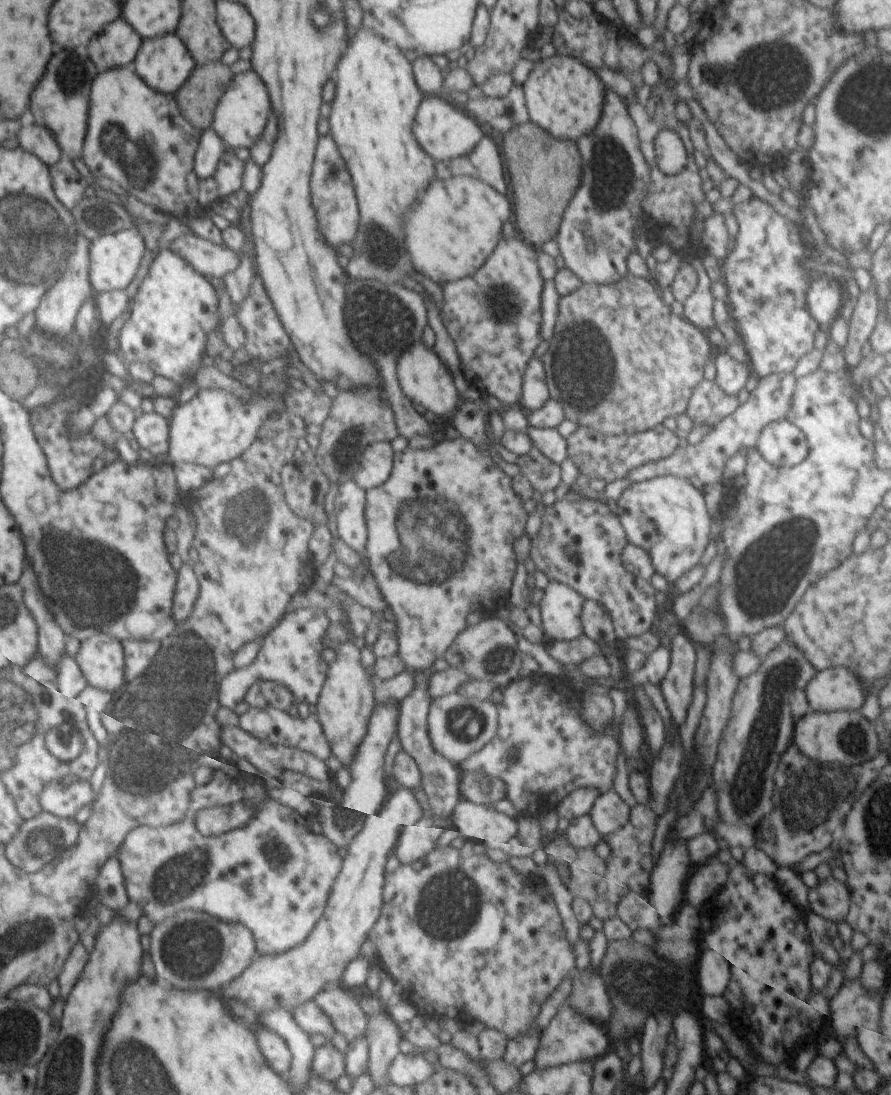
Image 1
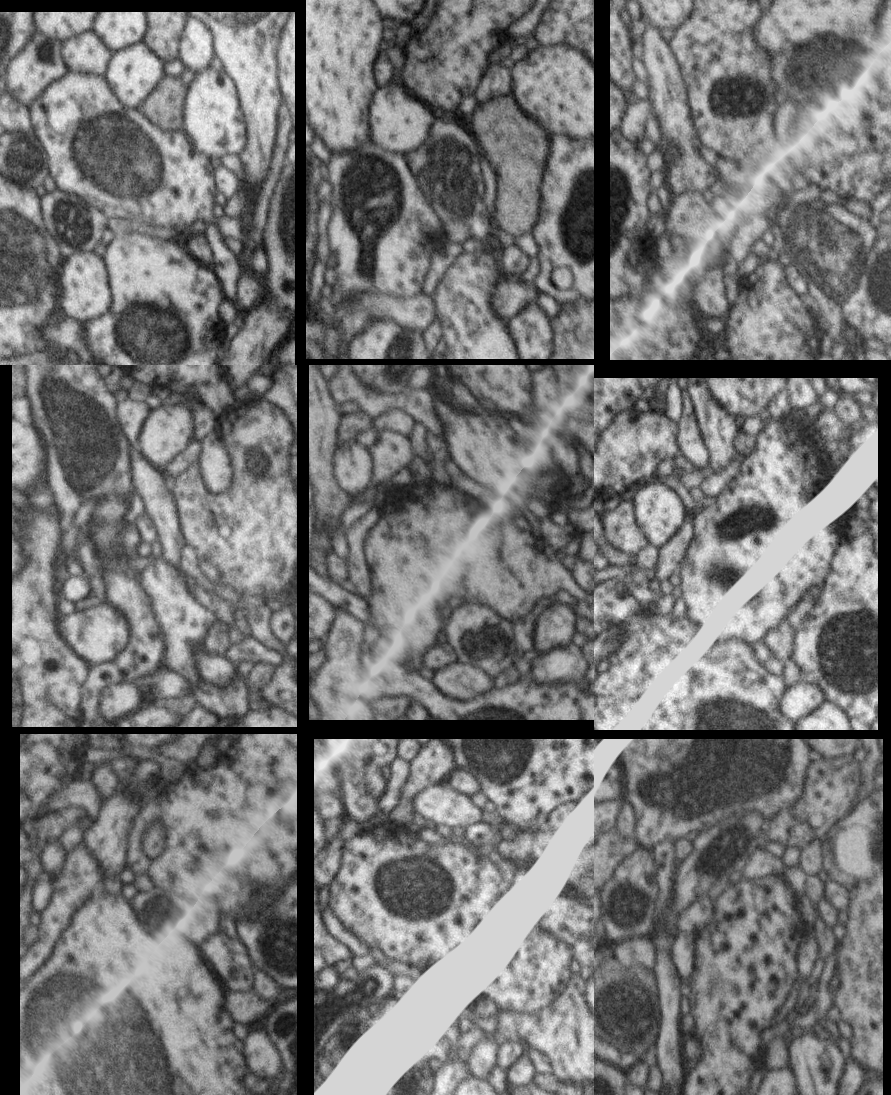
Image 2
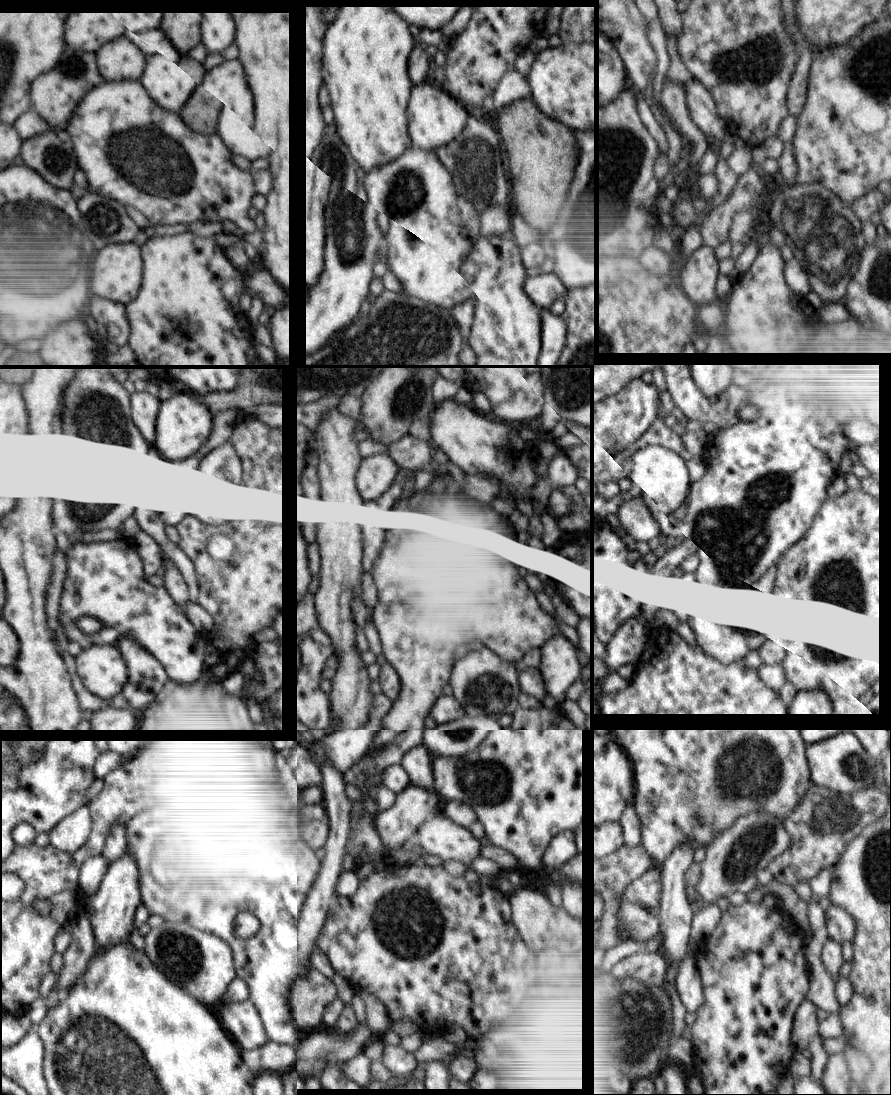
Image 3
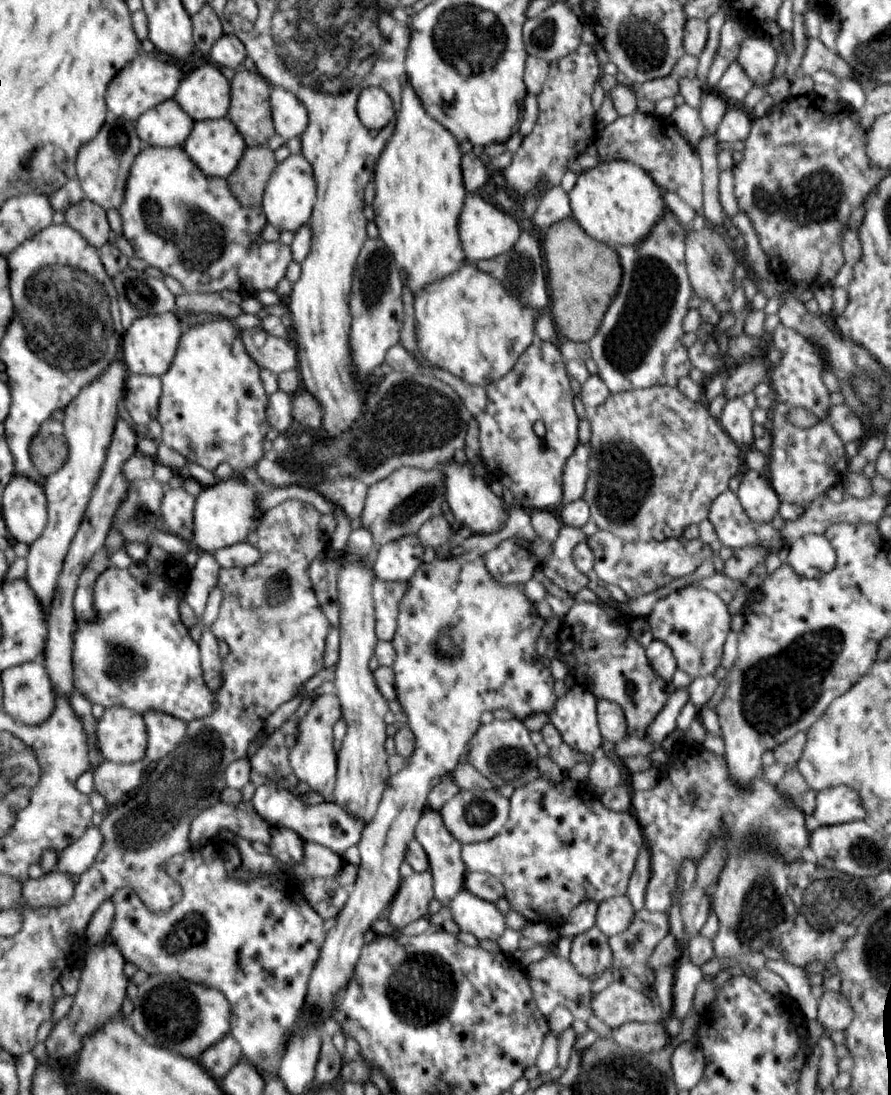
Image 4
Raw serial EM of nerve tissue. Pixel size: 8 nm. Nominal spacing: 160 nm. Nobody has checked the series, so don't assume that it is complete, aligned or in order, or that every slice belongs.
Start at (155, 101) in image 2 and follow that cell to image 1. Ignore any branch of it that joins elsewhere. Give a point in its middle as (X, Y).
(198, 98)

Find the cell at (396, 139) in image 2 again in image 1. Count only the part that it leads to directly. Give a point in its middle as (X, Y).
(445, 132)

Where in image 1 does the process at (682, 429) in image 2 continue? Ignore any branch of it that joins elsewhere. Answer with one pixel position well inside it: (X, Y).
(709, 405)

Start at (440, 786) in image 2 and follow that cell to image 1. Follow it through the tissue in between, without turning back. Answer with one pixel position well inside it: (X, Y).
(486, 825)

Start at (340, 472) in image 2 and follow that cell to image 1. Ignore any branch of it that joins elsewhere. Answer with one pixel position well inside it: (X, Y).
(376, 465)

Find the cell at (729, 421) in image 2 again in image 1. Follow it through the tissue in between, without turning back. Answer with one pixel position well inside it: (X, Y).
(732, 376)

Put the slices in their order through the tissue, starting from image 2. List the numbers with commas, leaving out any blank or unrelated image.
2, 3, 4, 1

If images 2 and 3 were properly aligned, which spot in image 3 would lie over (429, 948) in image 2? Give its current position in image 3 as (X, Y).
(418, 988)

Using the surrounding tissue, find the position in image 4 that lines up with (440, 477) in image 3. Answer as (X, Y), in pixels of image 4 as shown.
(453, 562)

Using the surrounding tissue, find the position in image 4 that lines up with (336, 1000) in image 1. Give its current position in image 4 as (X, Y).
(317, 1079)

